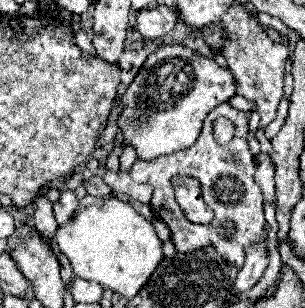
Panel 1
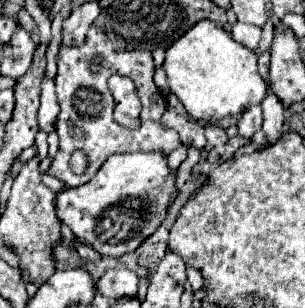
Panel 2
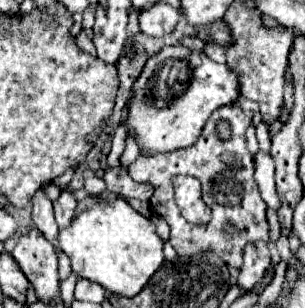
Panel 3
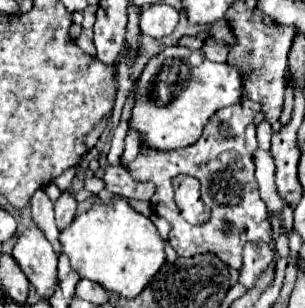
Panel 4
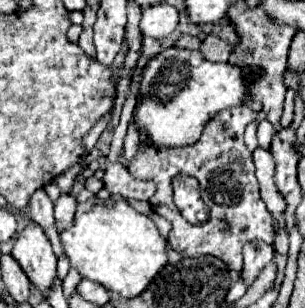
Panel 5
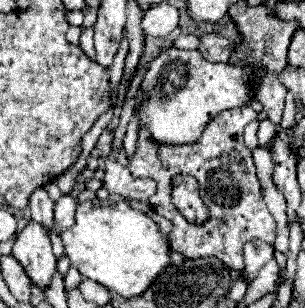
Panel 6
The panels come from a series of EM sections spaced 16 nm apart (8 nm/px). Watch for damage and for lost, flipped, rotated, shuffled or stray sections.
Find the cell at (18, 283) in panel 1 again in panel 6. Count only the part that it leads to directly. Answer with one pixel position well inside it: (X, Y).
(21, 285)

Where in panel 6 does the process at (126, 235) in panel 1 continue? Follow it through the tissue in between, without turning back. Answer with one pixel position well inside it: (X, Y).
(119, 247)

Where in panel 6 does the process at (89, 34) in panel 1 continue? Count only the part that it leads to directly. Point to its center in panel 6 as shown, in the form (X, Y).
(87, 35)

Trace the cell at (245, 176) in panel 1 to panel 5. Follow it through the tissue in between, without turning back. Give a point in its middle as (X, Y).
(221, 163)

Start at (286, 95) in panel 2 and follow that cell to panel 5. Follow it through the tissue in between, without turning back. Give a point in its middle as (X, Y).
(33, 250)

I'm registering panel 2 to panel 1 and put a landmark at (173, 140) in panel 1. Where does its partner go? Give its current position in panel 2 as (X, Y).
(129, 163)

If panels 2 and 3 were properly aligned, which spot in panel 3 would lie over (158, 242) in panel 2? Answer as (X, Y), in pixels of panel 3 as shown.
(128, 69)

